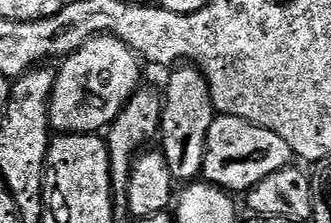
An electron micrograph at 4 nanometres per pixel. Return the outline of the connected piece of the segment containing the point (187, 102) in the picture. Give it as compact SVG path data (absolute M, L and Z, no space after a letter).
M175 66L170 69L171 77L167 80L167 92L163 97L163 121L159 127L159 136L163 144L161 151L165 154L165 162L169 162L169 170L173 170L176 182L195 182L202 177L205 166L205 142L209 138L209 126L213 126L216 118L213 98L209 94L209 82L205 74L194 66Z

